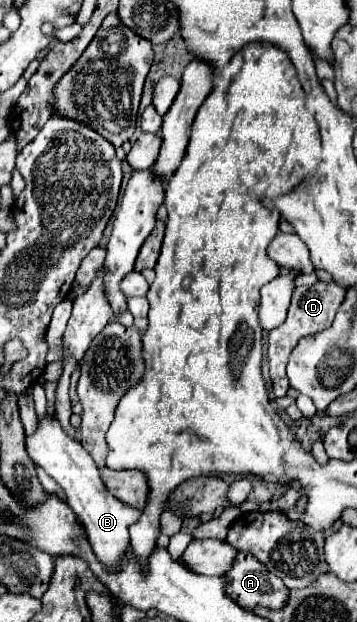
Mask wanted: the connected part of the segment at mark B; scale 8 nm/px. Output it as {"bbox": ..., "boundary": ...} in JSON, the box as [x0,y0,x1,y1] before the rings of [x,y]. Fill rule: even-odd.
{"bbox":[26,419,142,571],"boundary":[[[44,419],[38,423],[38,431],[26,439],[26,451],[30,459],[40,465],[64,491],[66,503],[74,509],[74,513],[80,517],[80,521],[86,527],[90,545],[96,553],[96,557],[110,569],[118,571],[120,561],[124,557],[124,551],[128,549],[128,527],[140,519],[142,511],[122,505],[110,491],[104,487],[98,467],[94,465],[94,459],[82,449],[80,441],[70,439],[58,419]]]}

